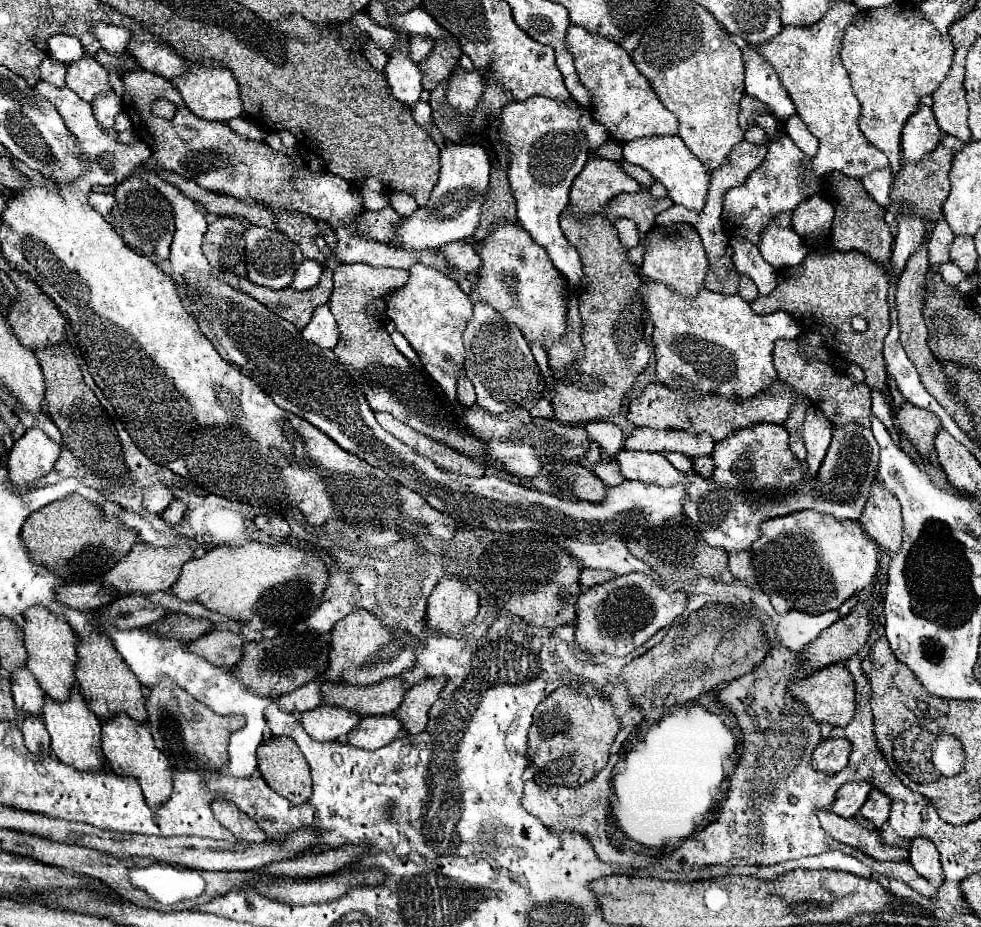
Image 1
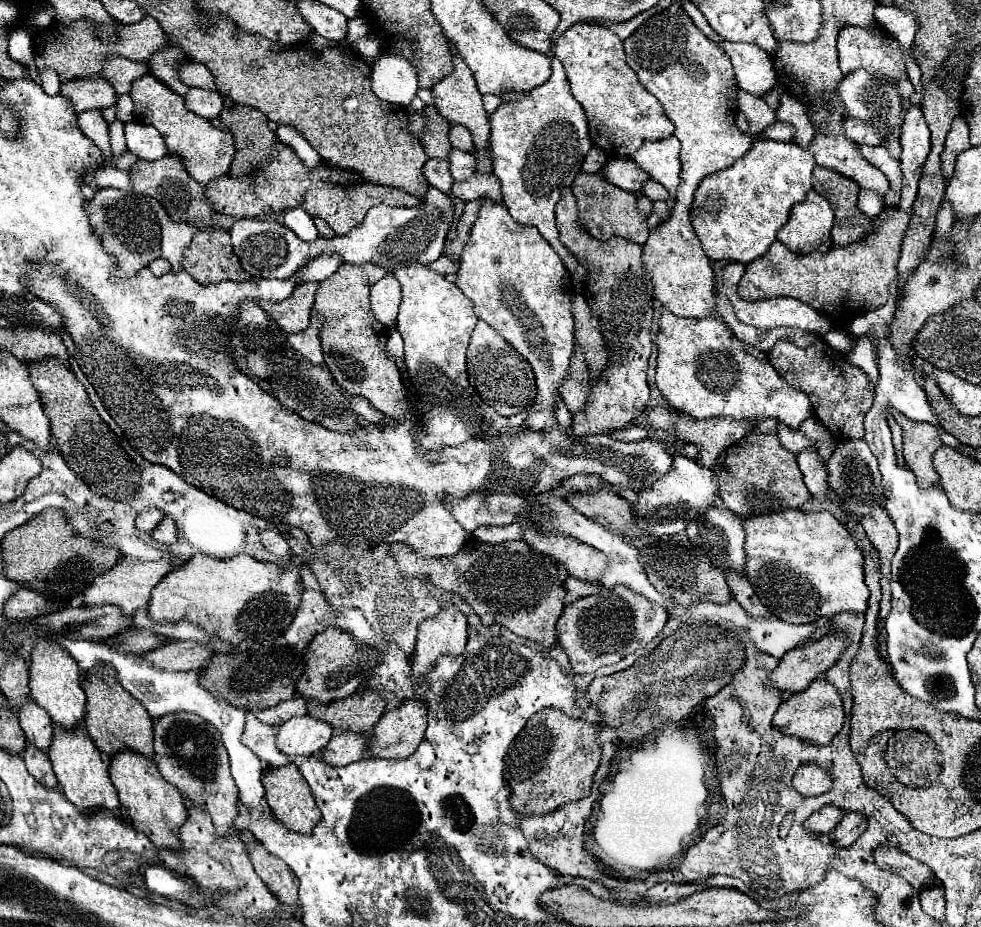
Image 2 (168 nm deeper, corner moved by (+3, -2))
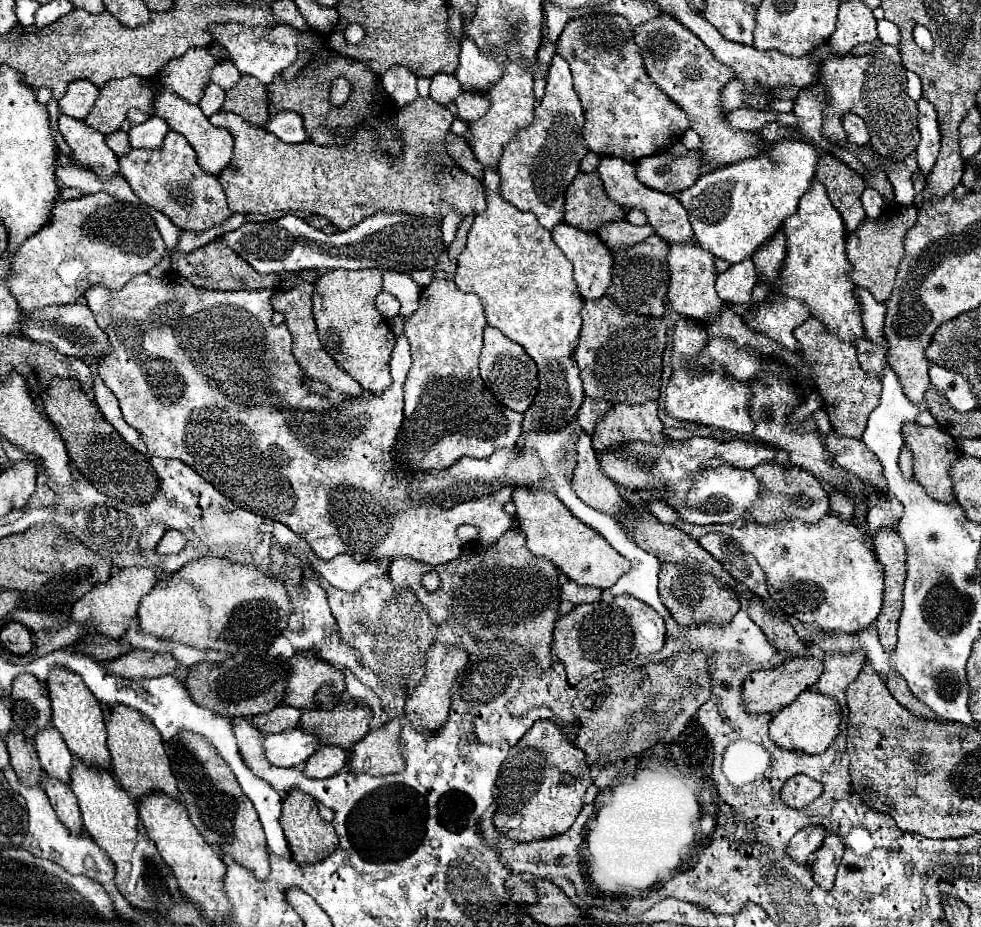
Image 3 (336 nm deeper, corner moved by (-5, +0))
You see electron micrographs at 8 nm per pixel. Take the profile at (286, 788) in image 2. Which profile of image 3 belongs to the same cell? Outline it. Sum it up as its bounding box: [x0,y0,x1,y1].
[281,790,339,864]

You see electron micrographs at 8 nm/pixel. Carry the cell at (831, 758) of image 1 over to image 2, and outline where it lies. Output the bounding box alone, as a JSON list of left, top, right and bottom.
[793,764,833,796]

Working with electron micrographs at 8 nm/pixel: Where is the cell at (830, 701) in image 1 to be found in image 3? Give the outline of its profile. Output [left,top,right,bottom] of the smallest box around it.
[769,690,839,754]

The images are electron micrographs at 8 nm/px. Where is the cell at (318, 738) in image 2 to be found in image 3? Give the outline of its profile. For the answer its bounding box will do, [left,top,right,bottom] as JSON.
[263,728,319,768]

